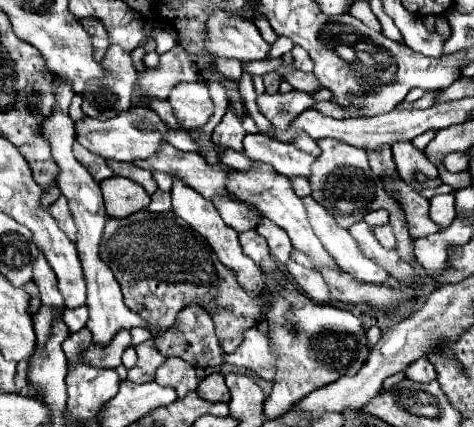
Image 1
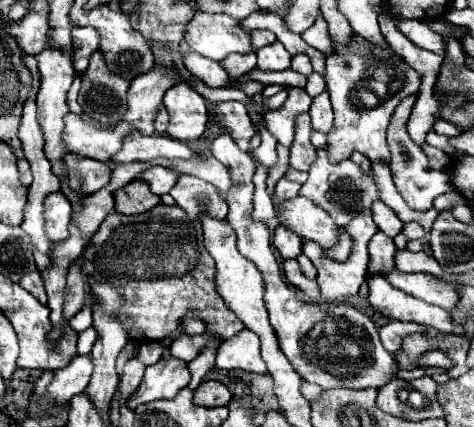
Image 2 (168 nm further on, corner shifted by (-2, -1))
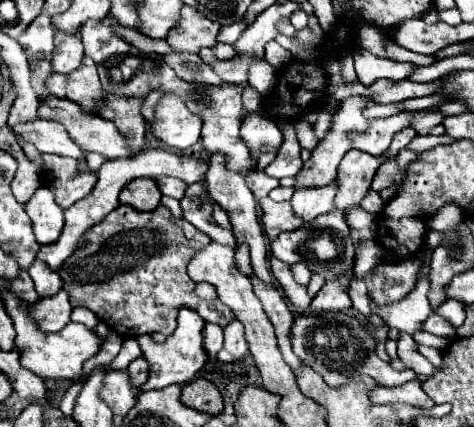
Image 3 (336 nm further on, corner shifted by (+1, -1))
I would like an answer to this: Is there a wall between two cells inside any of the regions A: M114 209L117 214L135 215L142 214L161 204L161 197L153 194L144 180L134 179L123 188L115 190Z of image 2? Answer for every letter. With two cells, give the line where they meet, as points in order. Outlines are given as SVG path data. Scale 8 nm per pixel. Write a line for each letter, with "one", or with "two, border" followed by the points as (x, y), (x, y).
A: one

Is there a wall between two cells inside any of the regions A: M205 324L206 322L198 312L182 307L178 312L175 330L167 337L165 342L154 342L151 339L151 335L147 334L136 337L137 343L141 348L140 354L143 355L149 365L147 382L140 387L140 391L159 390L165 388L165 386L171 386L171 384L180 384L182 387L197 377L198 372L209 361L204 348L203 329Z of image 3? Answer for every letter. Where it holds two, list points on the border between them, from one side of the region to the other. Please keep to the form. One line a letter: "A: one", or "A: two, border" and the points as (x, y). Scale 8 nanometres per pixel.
A: one

